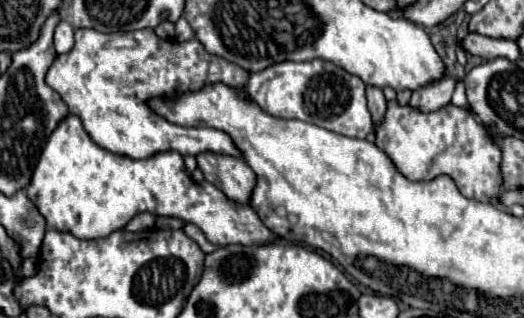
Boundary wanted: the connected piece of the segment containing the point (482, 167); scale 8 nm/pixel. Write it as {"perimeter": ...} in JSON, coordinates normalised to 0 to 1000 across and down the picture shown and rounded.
{"perimeter":[[[742,318],[735,381],[719,399],[716,456],[731,469],[758,531],[784,569],[823,569],[838,550],[857,550],[887,619],[910,632],[937,632],[956,601],[956,475],[929,431],[922,393],[910,387],[906,362],[887,336],[849,330],[826,355],[803,355],[765,336]]]}

